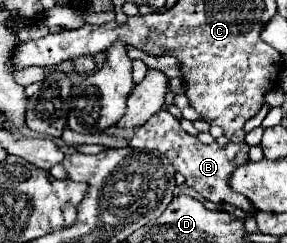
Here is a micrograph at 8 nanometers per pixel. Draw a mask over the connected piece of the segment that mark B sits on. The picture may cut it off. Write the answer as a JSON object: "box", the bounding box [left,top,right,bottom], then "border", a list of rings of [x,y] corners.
{"box":[129,109,255,215],"border":[[[161,109],[161,111],[157,111],[157,115],[153,115],[149,121],[145,121],[135,131],[135,135],[131,137],[129,145],[135,147],[135,149],[159,151],[161,155],[165,155],[171,161],[171,165],[175,167],[175,171],[185,177],[185,183],[189,187],[193,187],[199,195],[203,195],[207,201],[229,203],[233,207],[243,209],[249,215],[255,213],[255,205],[247,203],[245,195],[239,195],[237,191],[231,191],[231,185],[229,185],[231,173],[237,167],[241,167],[241,163],[249,161],[249,145],[245,141],[241,141],[241,143],[227,143],[227,145],[219,145],[219,143],[203,145],[203,143],[199,143],[197,137],[193,137],[193,135],[189,135],[189,133],[185,133],[181,129],[177,117],[173,117],[169,111]]]}

